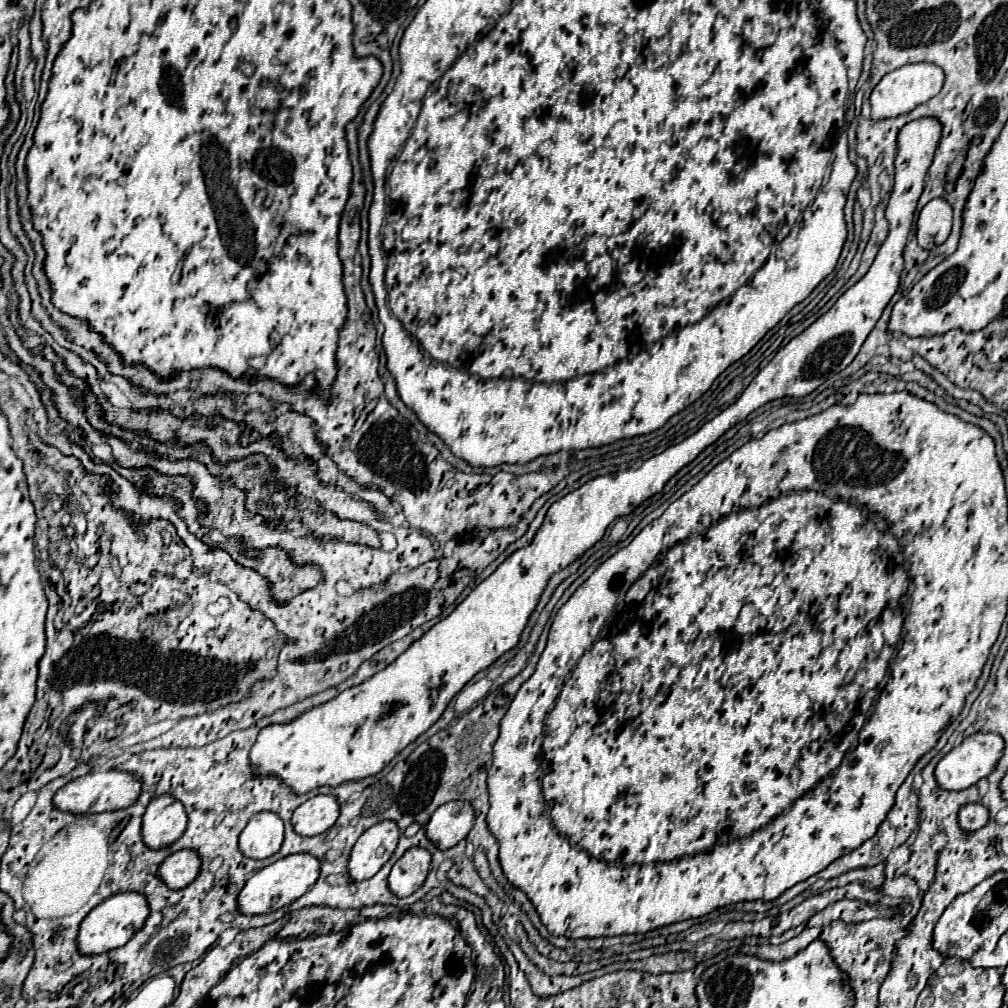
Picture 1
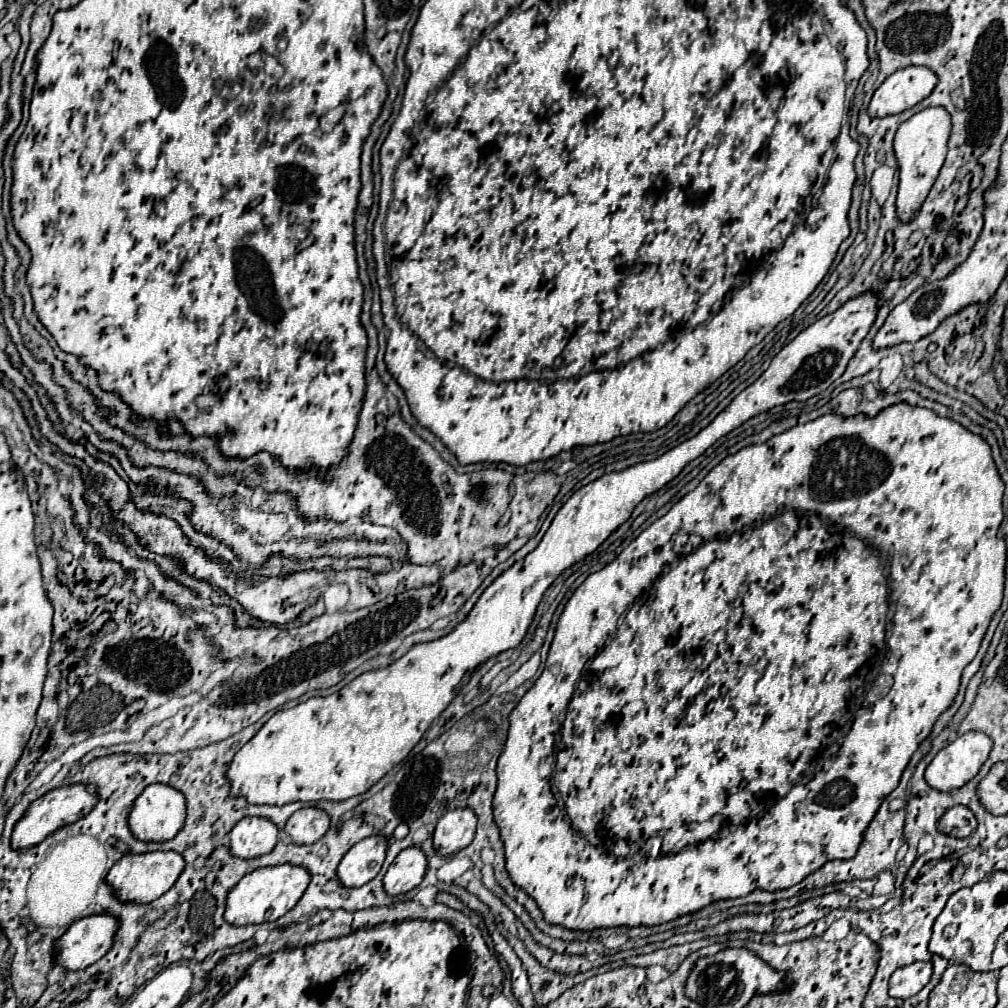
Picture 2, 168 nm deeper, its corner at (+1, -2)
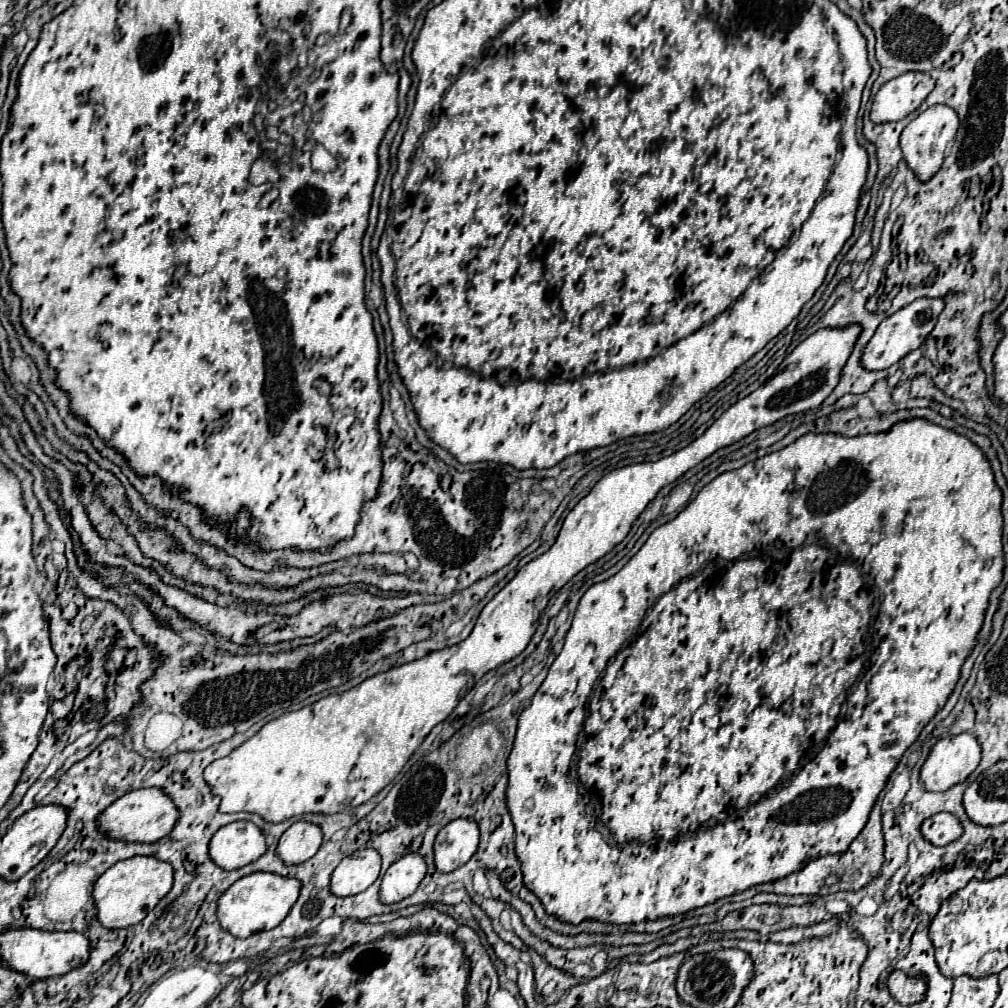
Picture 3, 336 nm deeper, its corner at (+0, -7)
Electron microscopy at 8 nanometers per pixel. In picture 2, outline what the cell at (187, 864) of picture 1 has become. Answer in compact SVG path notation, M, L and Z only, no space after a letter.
M155 851L155 853L141 853L141 855L125 855L121 857L109 871L107 883L117 889L117 897L123 901L139 901L139 903L149 903L163 893L167 893L179 875L185 869L185 861L181 853L175 851Z

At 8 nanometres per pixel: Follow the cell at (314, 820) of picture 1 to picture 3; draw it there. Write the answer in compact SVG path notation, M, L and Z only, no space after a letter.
M298 820L280 838L276 854L284 864L302 864L312 858L322 844L322 830L316 824Z

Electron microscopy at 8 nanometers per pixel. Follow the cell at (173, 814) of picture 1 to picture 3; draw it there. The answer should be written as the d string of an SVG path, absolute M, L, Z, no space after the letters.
M138 788L116 802L112 802L100 816L98 816L98 830L112 838L112 840L124 840L124 842L158 842L160 838L168 836L178 820L178 810L174 802L158 788Z

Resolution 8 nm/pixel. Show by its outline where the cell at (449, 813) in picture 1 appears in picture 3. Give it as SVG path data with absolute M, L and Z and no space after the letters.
M458 818L446 824L434 842L438 872L452 872L464 866L478 848L478 824L468 818Z

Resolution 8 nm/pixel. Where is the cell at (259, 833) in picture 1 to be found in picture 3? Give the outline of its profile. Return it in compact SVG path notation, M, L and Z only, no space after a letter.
M252 822L222 826L210 840L210 860L224 870L242 868L266 852L266 838Z

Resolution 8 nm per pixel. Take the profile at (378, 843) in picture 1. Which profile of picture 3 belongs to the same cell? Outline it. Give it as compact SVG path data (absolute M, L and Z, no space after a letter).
M372 848L346 856L332 872L330 892L334 896L354 896L364 892L380 874L380 854Z

